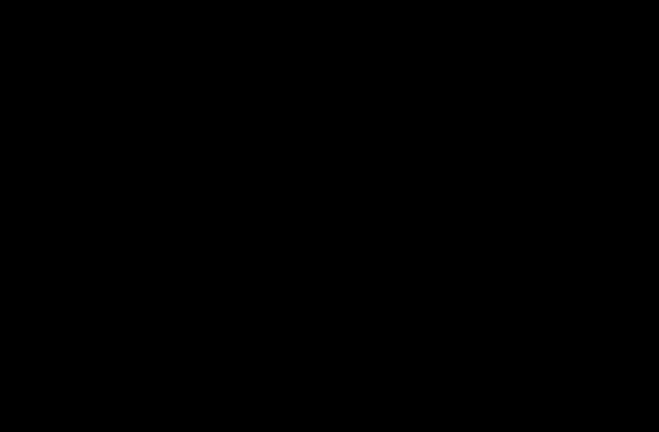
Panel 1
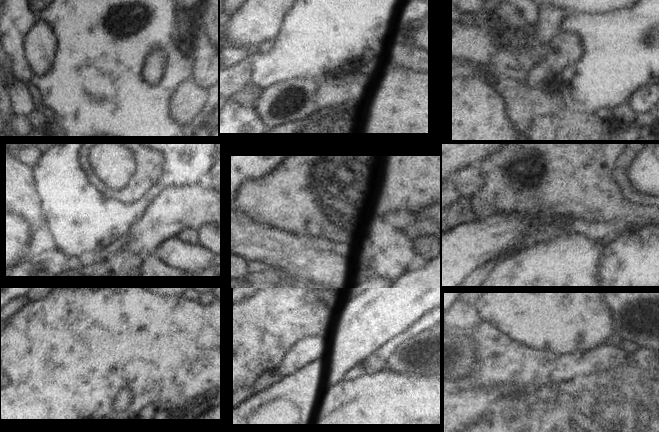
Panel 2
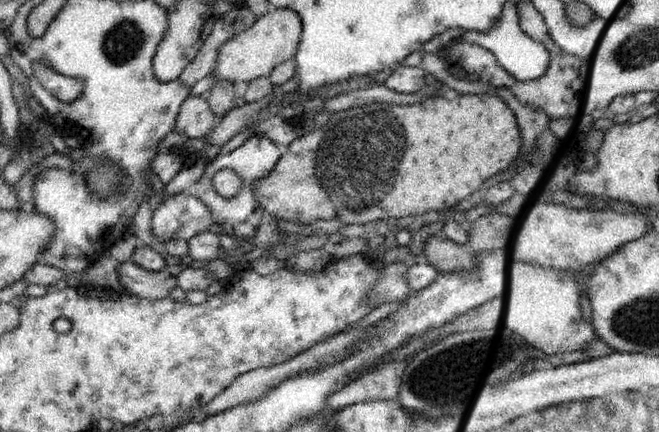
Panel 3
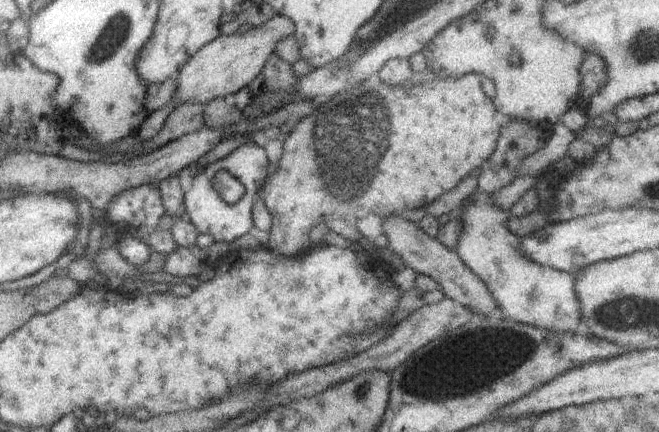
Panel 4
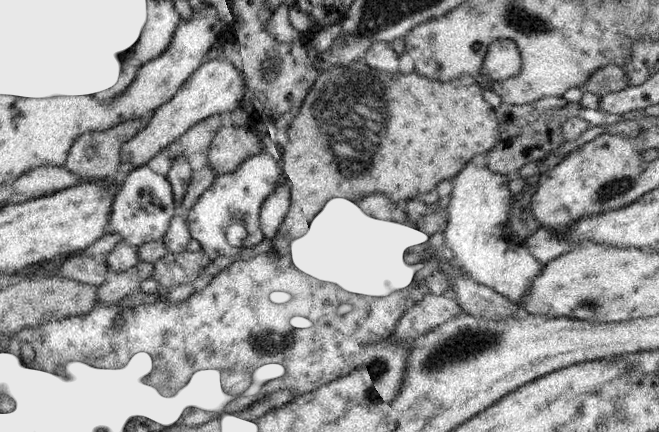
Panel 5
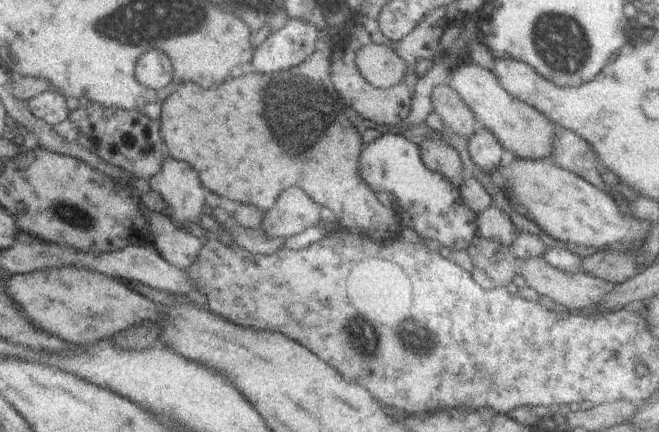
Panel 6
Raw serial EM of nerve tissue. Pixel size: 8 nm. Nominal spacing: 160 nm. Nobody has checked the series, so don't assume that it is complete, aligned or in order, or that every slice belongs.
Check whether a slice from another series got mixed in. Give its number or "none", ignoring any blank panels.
none

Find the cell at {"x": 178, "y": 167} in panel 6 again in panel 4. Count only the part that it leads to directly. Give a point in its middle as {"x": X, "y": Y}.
{"x": 535, "y": 295}

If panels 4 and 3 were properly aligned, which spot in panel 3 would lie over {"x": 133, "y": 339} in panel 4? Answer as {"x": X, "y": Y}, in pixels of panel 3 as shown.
{"x": 139, "y": 340}

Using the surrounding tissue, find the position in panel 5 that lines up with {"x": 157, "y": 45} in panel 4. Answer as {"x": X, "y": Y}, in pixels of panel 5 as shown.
{"x": 168, "y": 56}

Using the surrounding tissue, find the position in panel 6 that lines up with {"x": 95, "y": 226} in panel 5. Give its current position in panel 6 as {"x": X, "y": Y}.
{"x": 565, "y": 222}

